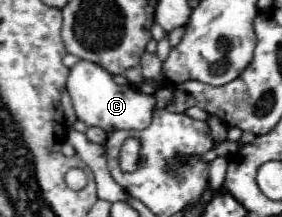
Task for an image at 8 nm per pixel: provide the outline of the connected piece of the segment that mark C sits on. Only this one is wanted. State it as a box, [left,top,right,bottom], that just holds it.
[66,60,156,132]

